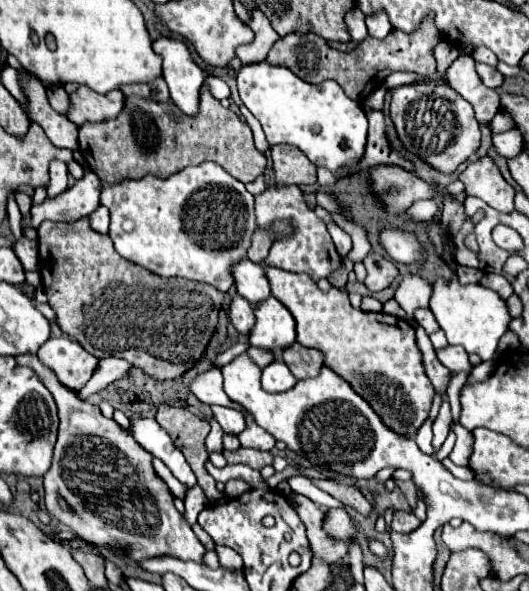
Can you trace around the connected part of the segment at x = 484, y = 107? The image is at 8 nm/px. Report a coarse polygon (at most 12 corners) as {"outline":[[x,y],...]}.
{"outline":[[459,55],[447,81],[489,125],[499,95],[481,83],[471,55]]}

